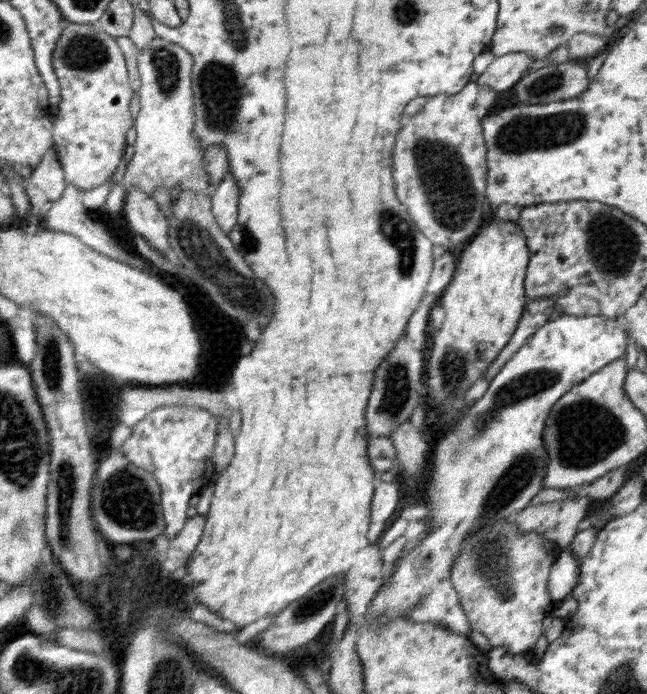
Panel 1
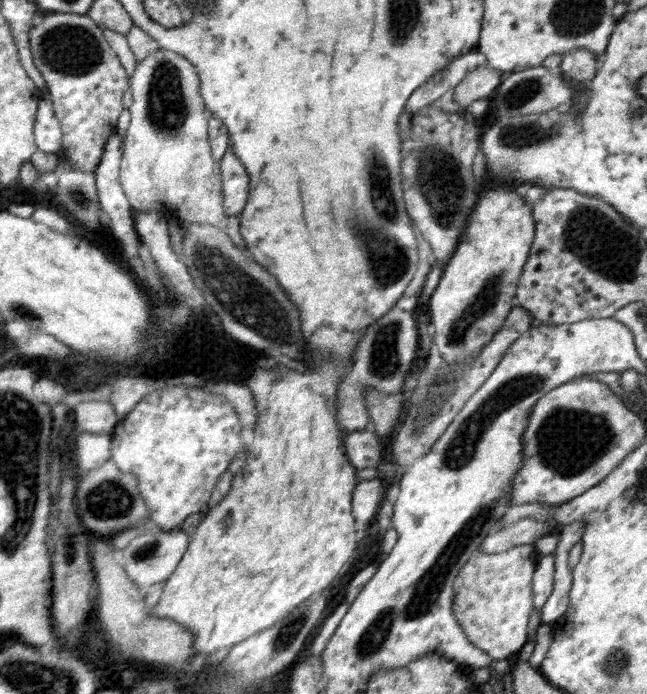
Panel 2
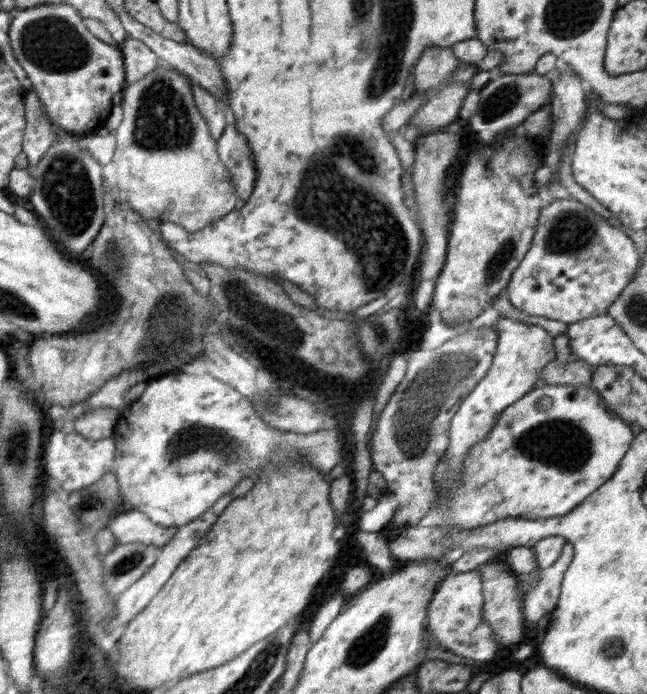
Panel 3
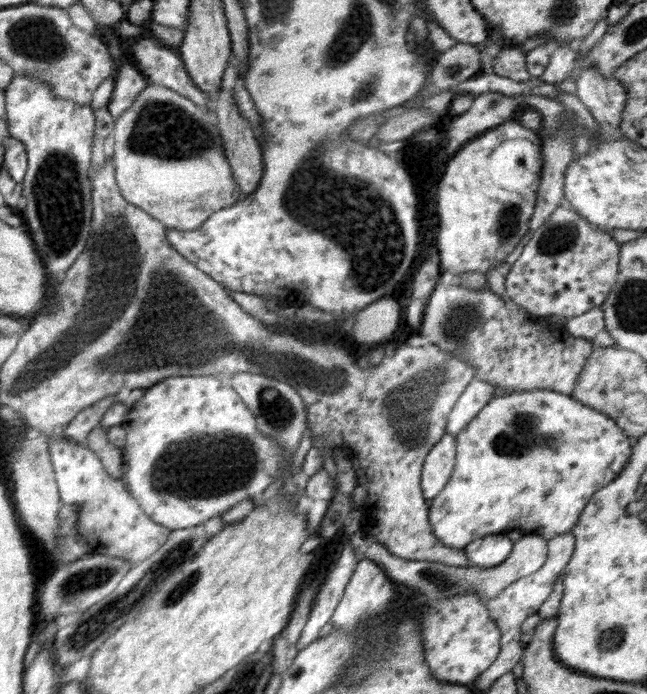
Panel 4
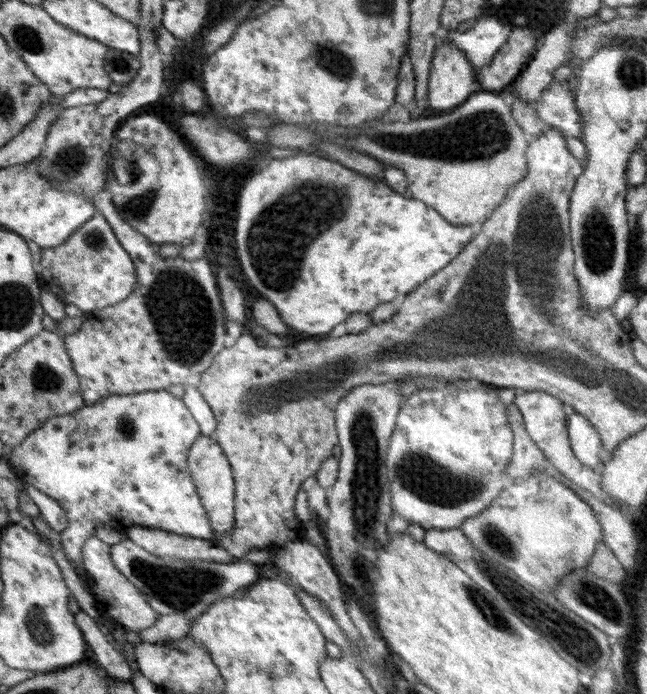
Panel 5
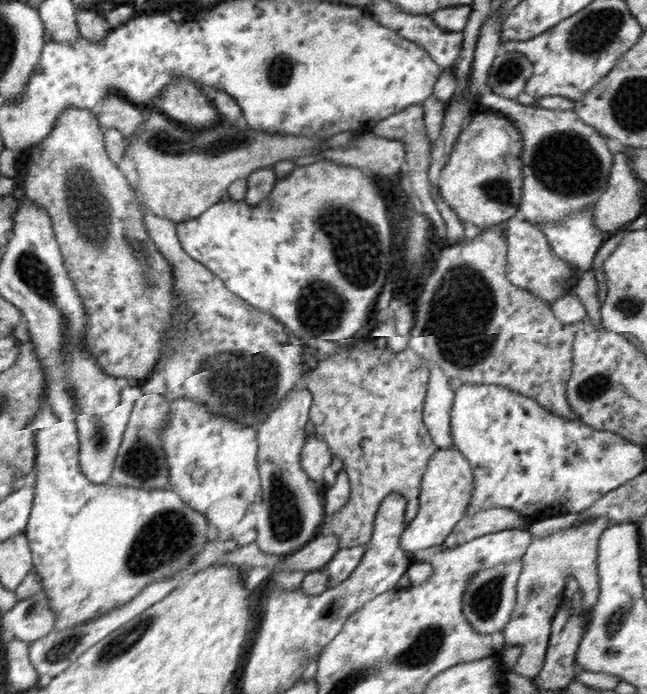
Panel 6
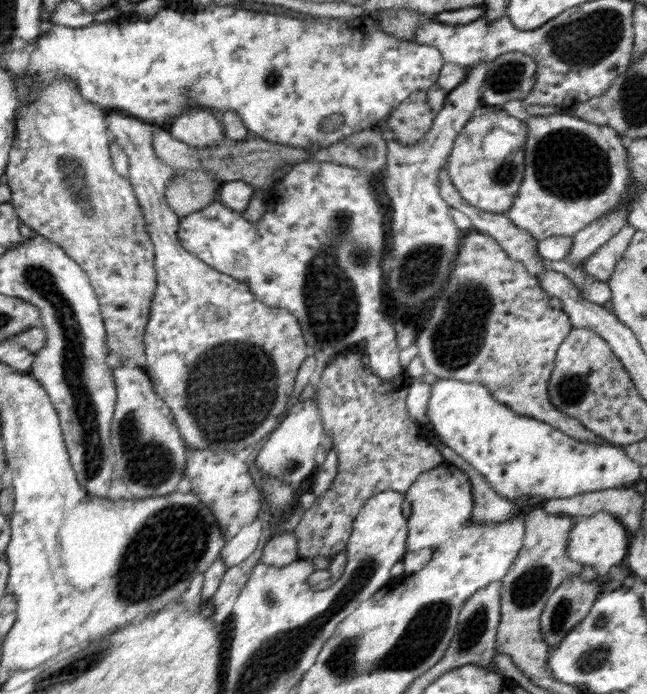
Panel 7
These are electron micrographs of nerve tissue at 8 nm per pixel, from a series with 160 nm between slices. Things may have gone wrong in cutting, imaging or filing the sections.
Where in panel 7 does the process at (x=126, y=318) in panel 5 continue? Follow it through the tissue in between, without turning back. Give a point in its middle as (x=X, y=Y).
(x=493, y=324)

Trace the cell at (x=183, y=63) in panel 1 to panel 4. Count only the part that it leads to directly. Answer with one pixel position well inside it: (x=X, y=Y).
(x=168, y=157)

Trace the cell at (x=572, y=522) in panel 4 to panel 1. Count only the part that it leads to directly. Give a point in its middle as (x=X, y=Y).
(x=594, y=429)

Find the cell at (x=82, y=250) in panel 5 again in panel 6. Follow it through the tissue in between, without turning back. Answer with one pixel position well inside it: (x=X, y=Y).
(x=530, y=264)

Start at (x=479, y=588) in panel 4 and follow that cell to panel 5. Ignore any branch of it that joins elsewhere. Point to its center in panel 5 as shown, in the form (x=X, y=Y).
(x=171, y=587)

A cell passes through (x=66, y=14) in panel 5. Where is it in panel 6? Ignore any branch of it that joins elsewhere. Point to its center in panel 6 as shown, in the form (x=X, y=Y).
(x=542, y=10)

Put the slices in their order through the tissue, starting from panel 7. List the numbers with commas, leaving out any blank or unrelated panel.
7, 6, 5, 4, 3, 2, 1

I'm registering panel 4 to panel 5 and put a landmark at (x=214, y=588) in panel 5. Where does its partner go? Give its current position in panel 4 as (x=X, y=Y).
(x=432, y=588)

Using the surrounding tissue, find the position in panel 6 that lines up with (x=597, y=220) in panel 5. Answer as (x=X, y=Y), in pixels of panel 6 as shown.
(x=41, y=221)

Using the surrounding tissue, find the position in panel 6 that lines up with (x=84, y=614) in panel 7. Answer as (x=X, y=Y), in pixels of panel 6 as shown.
(x=92, y=613)

